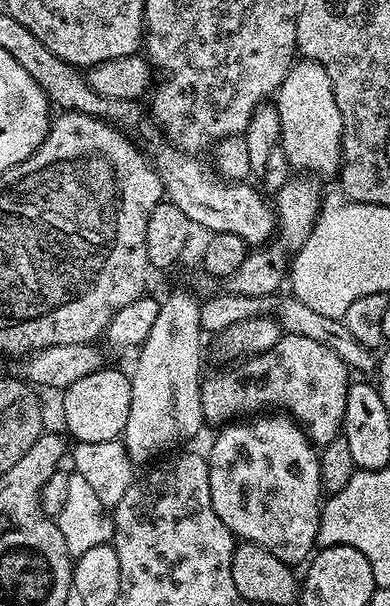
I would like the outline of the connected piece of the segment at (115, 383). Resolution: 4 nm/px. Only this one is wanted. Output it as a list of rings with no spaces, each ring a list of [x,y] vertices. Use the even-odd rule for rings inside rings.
[[[105,366],[64,389],[65,425],[67,434],[75,442],[110,442],[119,440],[126,429],[127,417],[131,405],[131,381],[114,368]]]

